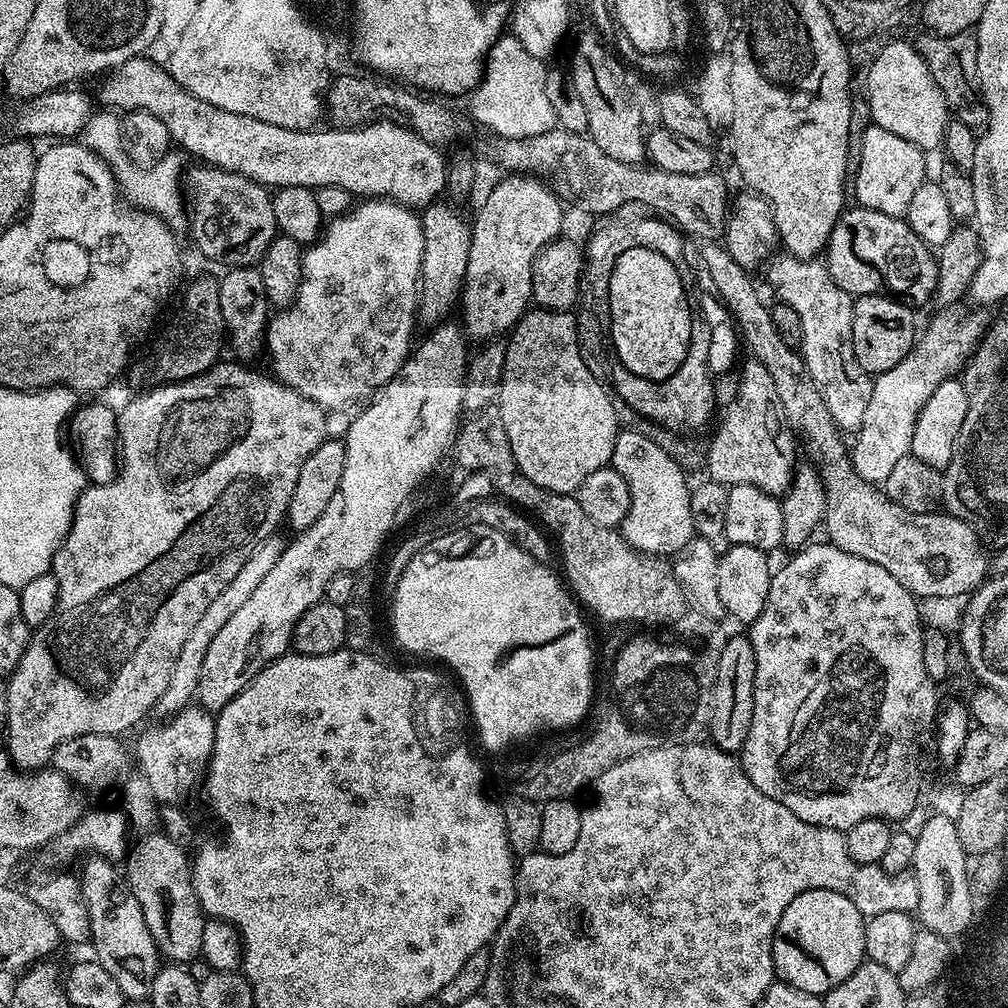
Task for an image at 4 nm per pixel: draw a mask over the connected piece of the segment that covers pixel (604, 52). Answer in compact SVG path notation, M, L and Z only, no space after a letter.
M593 29L579 34L572 54L570 79L585 103L589 137L614 160L638 164L647 157L641 108L621 62L602 43L603 39Z

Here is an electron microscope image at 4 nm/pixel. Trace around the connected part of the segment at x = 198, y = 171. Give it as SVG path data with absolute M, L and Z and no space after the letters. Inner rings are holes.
M189 167L182 176L187 199L188 196L192 199L188 220L192 223L192 240L197 250L208 260L221 260L229 269L259 265L270 242L278 235L269 189L237 172L199 167Z

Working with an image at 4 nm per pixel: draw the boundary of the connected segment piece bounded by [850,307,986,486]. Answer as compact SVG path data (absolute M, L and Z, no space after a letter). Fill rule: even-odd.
M955 307L937 311L928 329L919 333L906 358L873 379L873 394L862 424L854 433L856 445L850 448L852 471L868 484L883 485L898 459L911 453L916 423L930 394L938 390L942 381L963 369L984 336L986 320L976 312L956 311Z

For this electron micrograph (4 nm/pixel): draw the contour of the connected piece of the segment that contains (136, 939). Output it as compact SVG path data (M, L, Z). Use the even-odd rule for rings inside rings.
M89 855L88 860L84 864L84 869L78 872L78 891L80 899L83 900L88 918L90 920L90 949L91 955L97 964L102 966L102 970L106 970L106 974L110 974L110 978L114 978L114 982L118 984L118 990L122 990L125 1001L144 1000L148 995L152 980L156 977L156 971L162 967L162 957L160 951L156 948L152 935L146 930L146 922L142 918L142 906L138 906L138 902L133 898L132 893L120 888L116 885L116 876L118 880L118 872L116 872L109 861L95 855Z

